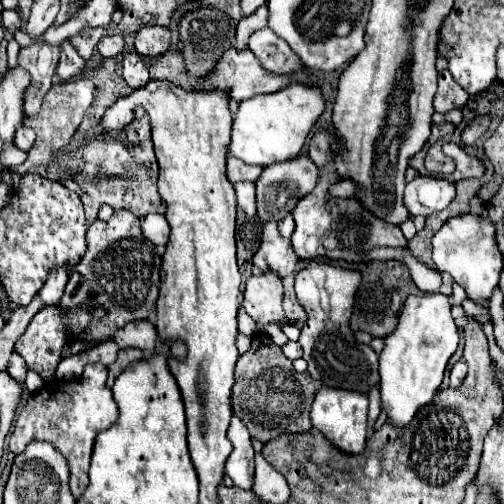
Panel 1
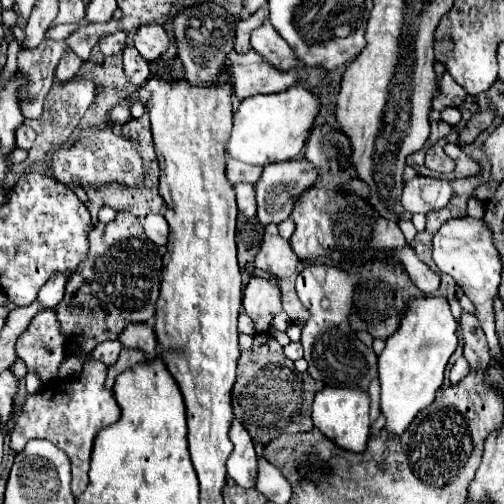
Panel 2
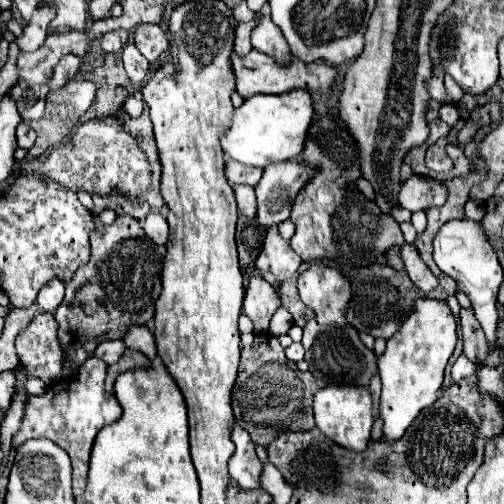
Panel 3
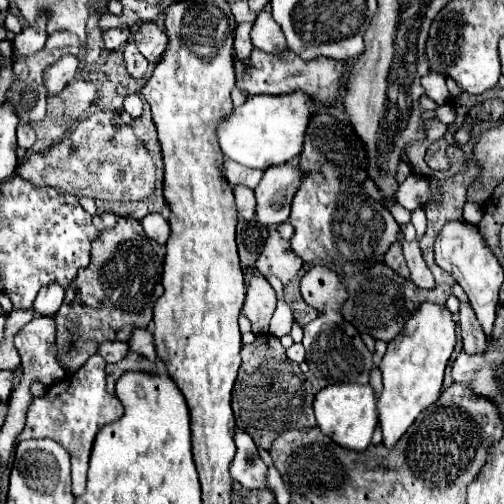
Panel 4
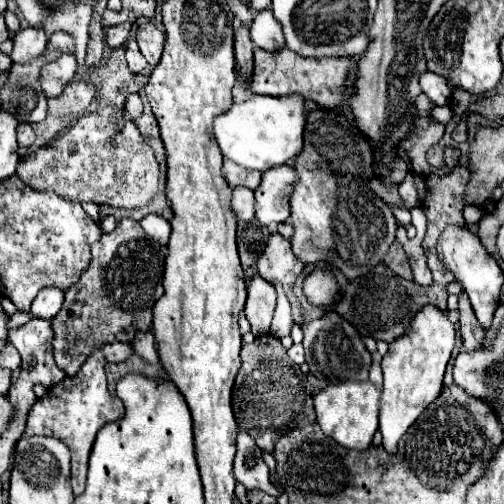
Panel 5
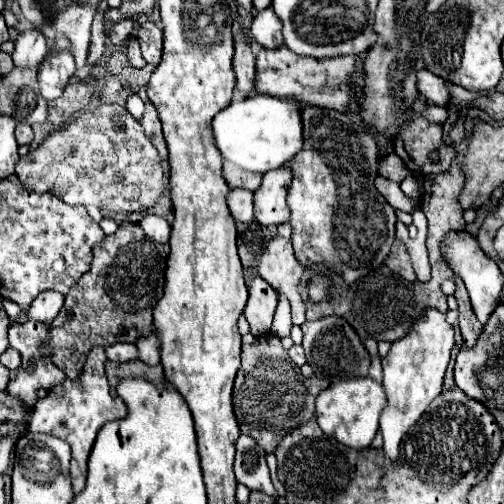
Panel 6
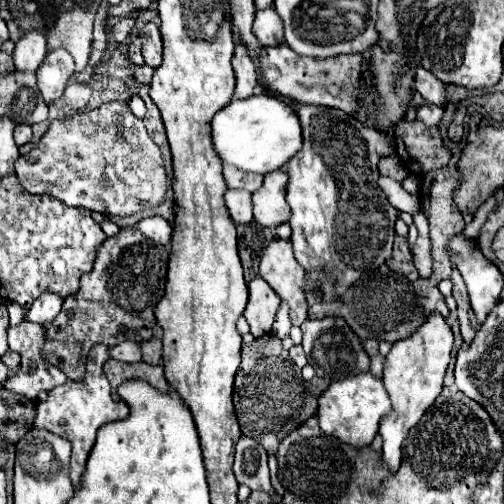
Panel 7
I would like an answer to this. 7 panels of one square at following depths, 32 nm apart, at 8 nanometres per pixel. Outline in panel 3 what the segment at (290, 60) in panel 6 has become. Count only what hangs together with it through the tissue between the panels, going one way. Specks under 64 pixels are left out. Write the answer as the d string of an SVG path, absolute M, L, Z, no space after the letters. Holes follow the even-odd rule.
M250 50L246 56L238 56L236 52L230 54L232 70L236 76L236 90L242 98L250 98L254 94L282 94L292 88L302 88L308 92L330 92L330 86L336 76L336 68L326 66L324 62L316 64L304 64L298 58L292 58L292 64L288 68L280 68L280 64L272 64L268 56L262 56L262 52Z

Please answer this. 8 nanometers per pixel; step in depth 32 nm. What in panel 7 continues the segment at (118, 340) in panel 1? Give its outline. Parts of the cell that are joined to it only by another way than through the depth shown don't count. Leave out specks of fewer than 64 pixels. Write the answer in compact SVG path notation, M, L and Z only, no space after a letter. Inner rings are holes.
M150 338L140 342L142 348L142 362L146 364L160 364L162 362L162 342L158 338Z

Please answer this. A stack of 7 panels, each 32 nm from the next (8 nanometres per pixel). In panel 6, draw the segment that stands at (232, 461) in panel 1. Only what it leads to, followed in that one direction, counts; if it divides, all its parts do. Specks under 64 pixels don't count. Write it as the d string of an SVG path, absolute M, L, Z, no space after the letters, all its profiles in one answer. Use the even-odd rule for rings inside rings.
M240 434L236 442L236 460L234 460L234 474L240 484L244 484L250 490L266 492L274 498L278 498L276 488L272 486L270 472L264 460L266 452L246 434Z

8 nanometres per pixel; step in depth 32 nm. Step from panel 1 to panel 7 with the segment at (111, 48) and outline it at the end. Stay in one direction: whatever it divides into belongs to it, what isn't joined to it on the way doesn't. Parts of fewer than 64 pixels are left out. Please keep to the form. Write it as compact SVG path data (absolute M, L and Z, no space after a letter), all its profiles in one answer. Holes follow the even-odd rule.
M124 16L122 20L118 20L112 26L112 42L126 42L128 34L134 30L134 18L132 16Z

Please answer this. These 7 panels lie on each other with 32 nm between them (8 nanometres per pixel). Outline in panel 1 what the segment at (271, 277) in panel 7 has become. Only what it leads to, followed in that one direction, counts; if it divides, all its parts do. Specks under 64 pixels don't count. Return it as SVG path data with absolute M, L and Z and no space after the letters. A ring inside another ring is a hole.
M268 220L262 228L262 240L260 240L260 248L252 258L254 266L260 270L276 270L280 276L292 274L296 264L298 264L298 256L292 250L292 244L288 238L282 238L282 234L278 232L278 224L274 220Z

